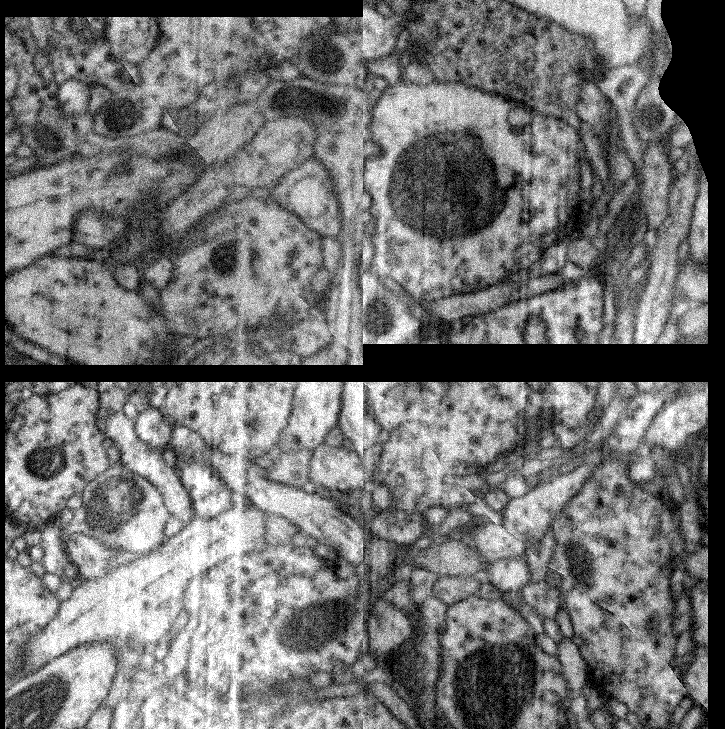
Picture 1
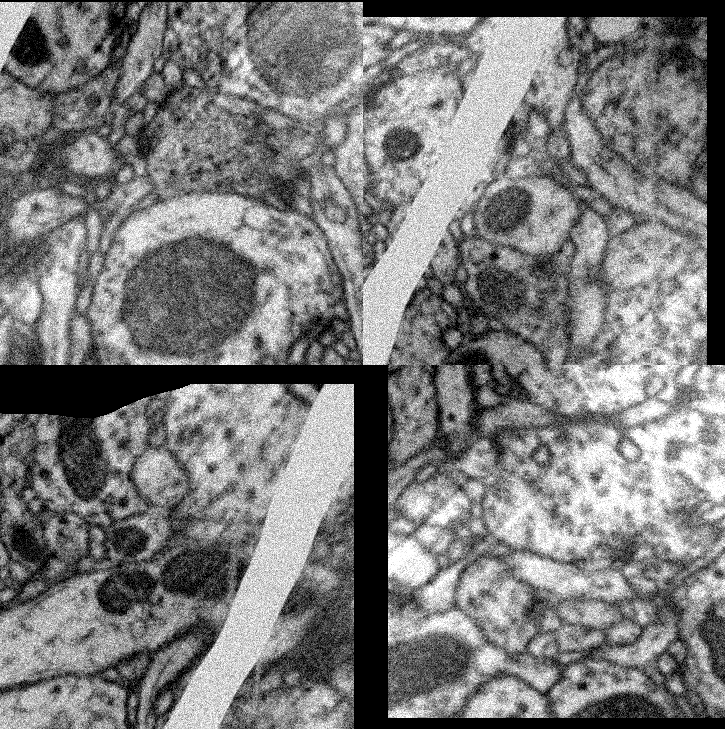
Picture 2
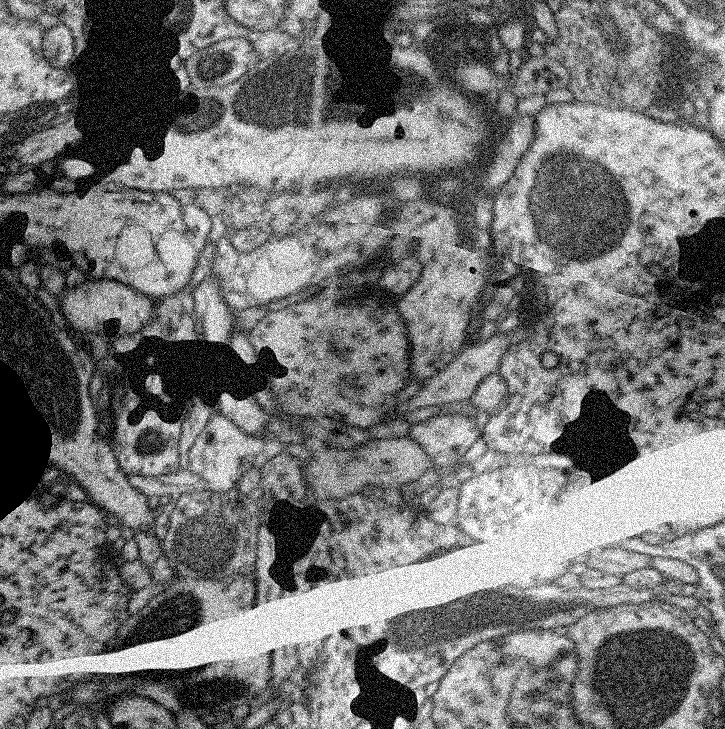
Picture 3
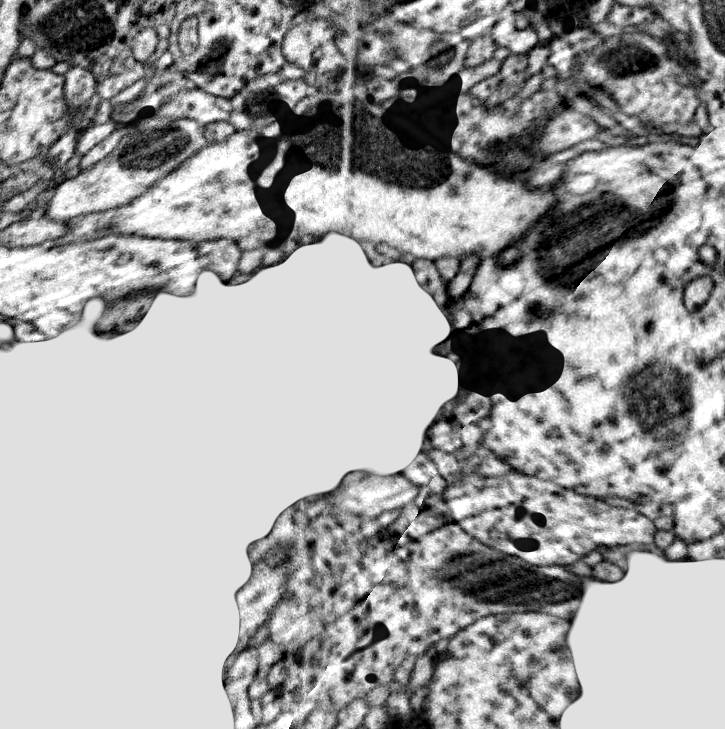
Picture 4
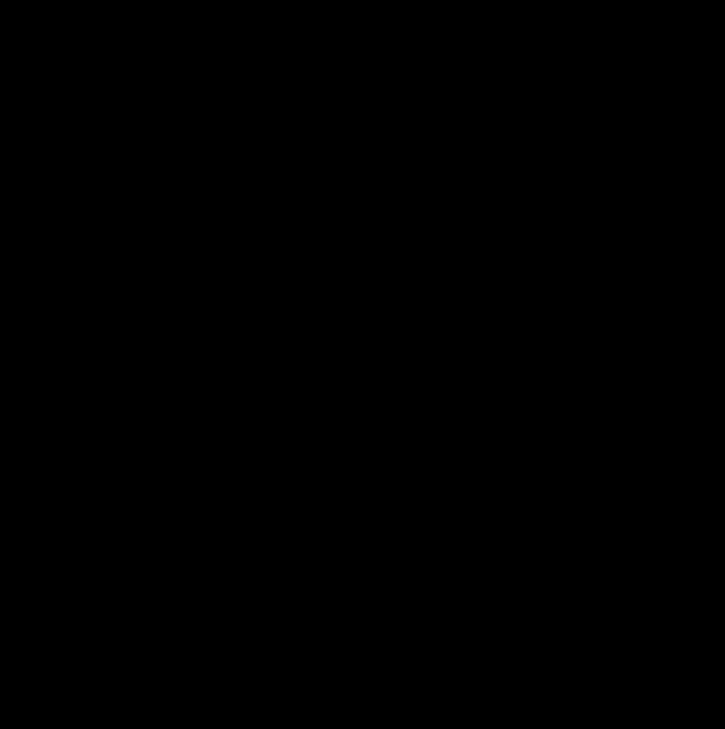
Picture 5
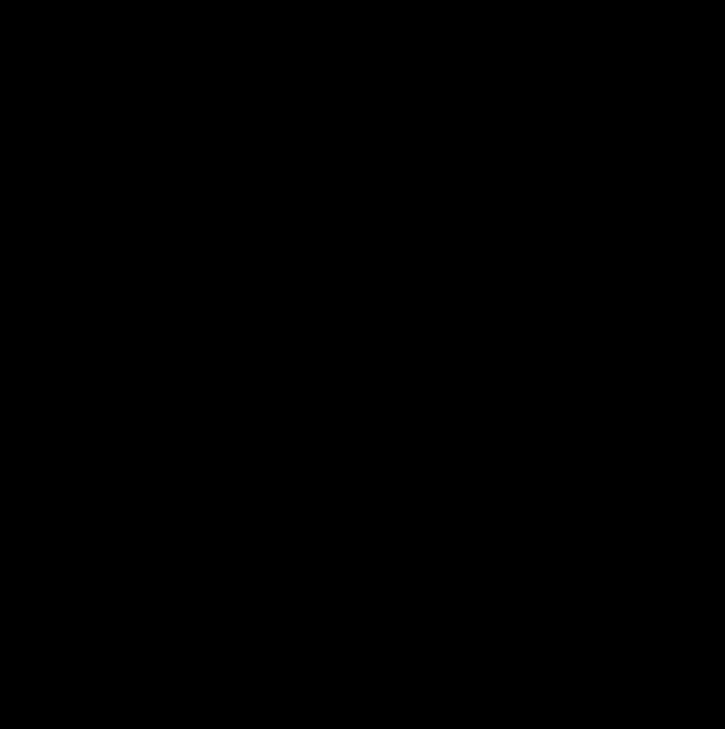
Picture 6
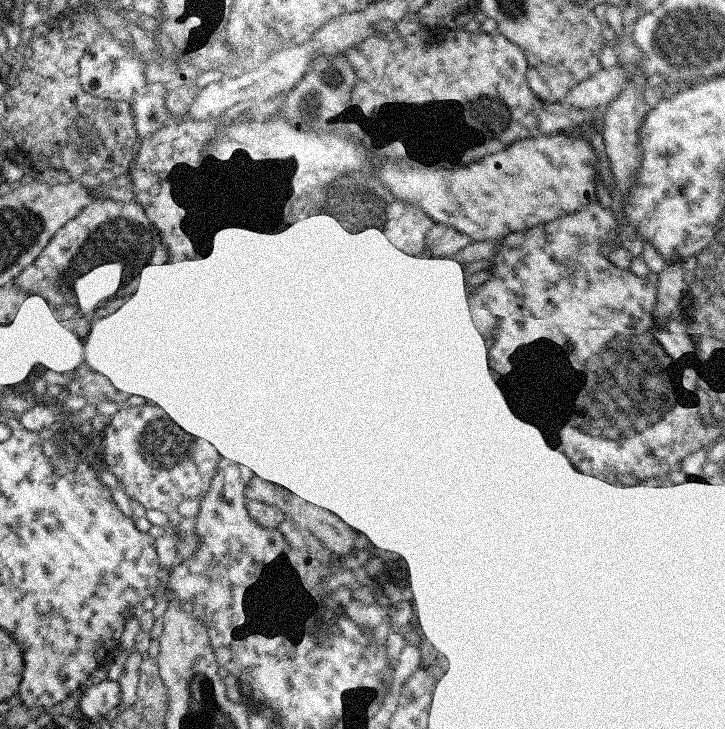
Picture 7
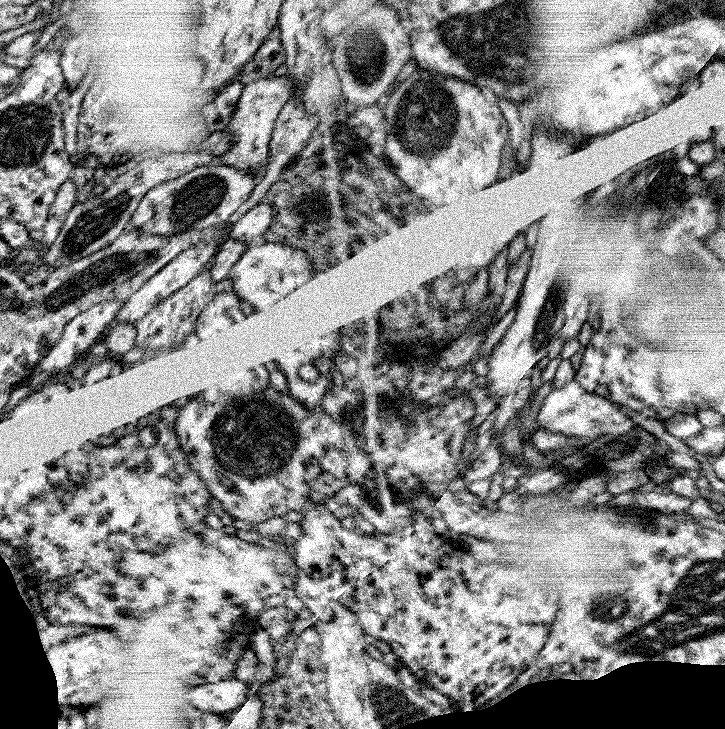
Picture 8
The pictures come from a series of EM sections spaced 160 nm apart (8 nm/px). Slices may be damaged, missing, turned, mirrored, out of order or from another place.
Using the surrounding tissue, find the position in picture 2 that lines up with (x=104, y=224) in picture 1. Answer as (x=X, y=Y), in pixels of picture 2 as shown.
(x=110, y=647)

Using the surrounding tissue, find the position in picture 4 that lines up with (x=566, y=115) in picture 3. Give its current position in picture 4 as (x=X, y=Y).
(x=573, y=161)

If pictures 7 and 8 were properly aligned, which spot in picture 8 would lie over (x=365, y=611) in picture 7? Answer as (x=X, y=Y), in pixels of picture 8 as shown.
(x=496, y=563)

